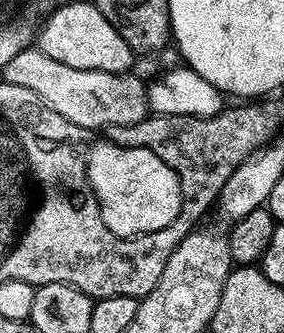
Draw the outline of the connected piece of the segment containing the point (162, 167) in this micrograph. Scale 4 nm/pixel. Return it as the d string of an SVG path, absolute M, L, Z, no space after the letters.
M101 139L98 145L93 146L89 153L87 151L87 162L85 164L86 173L89 176L89 186L93 188L93 193L97 197L97 202L99 203L99 211L103 215L103 223L107 223L107 227L111 232L117 237L124 238L138 238L140 236L152 236L160 234L159 231L167 228L169 225L173 224L177 217L180 215L183 205L185 206L185 198L182 193L181 180L177 173L160 159L158 155L155 155L153 151L147 149L146 147L119 147L113 141L108 139Z

